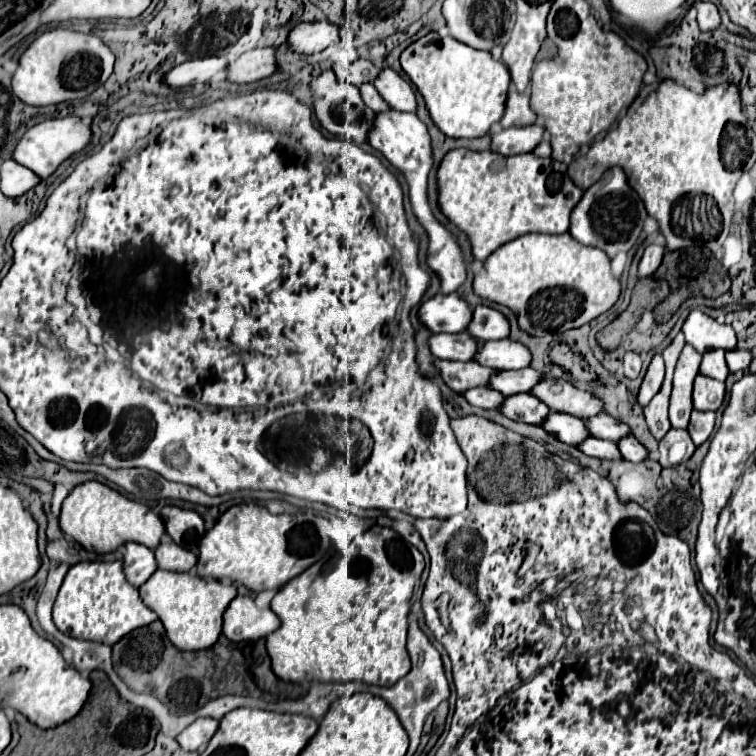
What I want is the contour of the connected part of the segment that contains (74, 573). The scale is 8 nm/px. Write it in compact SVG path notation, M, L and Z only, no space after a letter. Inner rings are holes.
M81 561L73 565L65 575L53 607L53 621L61 633L107 645L115 645L133 629L149 625L155 619L157 613L151 611L141 601L139 591L127 583L121 561Z

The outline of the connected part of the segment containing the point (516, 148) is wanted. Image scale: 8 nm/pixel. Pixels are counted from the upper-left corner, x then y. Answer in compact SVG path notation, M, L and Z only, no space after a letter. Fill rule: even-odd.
M525 125L525 127L513 127L513 129L503 129L499 135L493 133L491 141L491 151L501 153L501 155L519 155L519 153L529 153L533 151L541 139L543 139L545 129L539 125Z

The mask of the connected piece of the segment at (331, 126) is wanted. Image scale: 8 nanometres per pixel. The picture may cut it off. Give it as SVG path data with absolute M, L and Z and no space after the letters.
M323 71L315 81L313 81L313 109L317 119L321 121L321 127L325 127L329 133L349 137L355 143L367 143L369 133L373 129L377 113L371 111L363 99L357 87L343 83L337 79L333 71Z

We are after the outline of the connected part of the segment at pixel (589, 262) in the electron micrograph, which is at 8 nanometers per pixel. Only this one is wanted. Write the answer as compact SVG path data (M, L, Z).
M527 233L525 237L517 237L517 241L503 245L503 249L497 249L497 253L491 253L491 257L487 257L483 269L475 275L473 291L487 301L495 301L513 309L519 317L519 327L529 335L545 337L549 333L563 333L591 323L601 313L609 311L621 295L621 281L613 275L611 259L603 249L581 245L569 233Z

